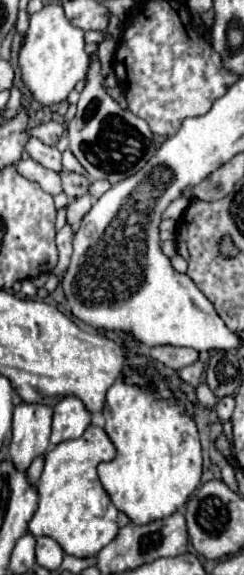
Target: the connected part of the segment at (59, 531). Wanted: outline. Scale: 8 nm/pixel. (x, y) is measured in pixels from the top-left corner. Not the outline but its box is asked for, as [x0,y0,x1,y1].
[29,425,119,559]

